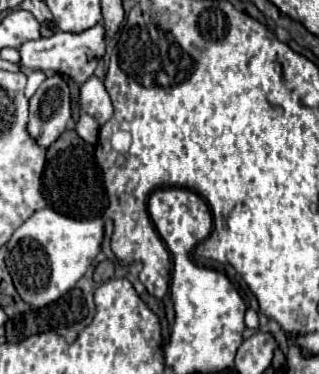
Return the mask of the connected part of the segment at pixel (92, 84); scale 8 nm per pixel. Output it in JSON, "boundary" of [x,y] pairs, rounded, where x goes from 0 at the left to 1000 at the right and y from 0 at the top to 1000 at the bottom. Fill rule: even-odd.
{"boundary":[[[288,203],[251,230],[251,283],[270,305],[307,321],[307,332],[326,332],[351,310],[351,273],[345,251],[332,246],[332,230],[313,209]]]}

